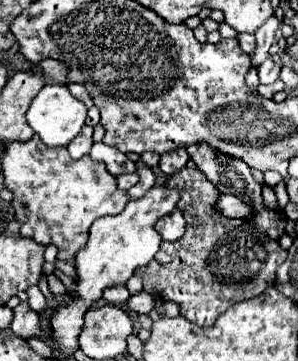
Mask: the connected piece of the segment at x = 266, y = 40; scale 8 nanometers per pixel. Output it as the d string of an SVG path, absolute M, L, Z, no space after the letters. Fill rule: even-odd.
M269 17L257 31L255 31L255 37L257 37L257 49L255 53L251 55L253 59L253 67L259 67L259 63L263 63L267 57L269 57L269 49L275 41L275 31L279 29L281 21L277 17Z

